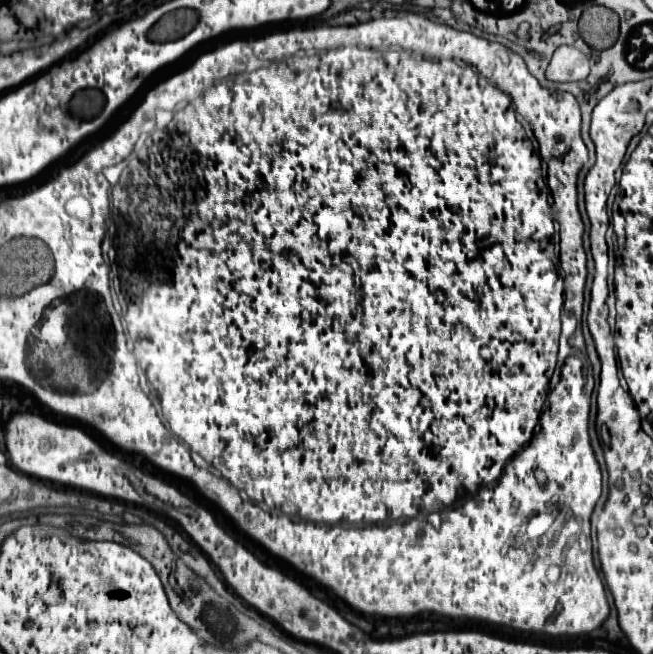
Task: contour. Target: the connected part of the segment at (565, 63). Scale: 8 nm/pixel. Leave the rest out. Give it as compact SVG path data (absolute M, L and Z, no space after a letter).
M561 45L555 49L553 59L547 67L547 77L551 81L581 81L589 75L589 57L573 47L573 45Z

